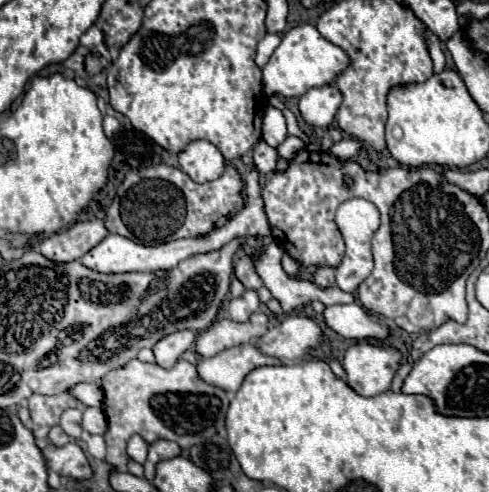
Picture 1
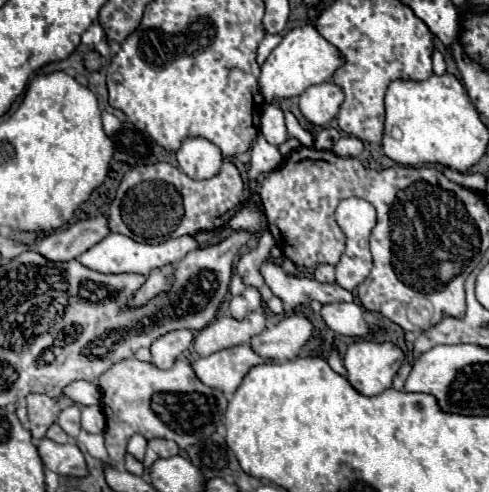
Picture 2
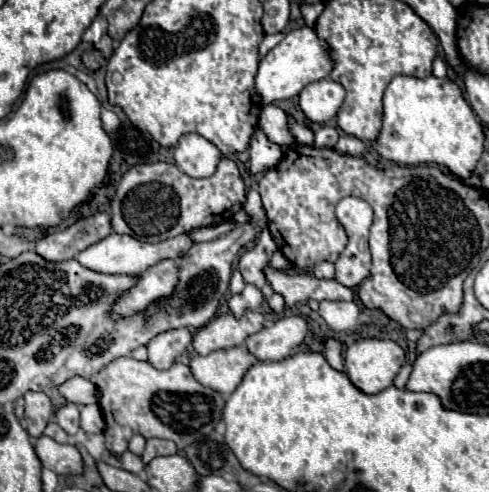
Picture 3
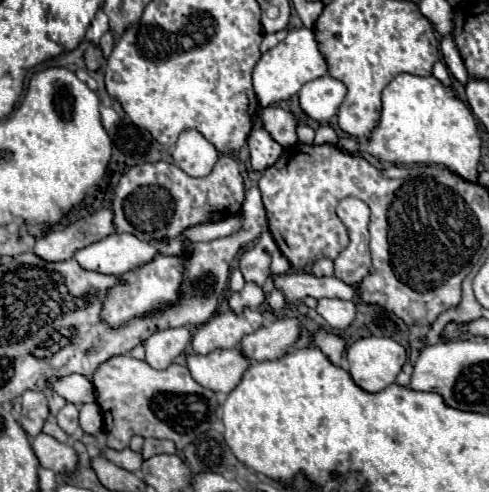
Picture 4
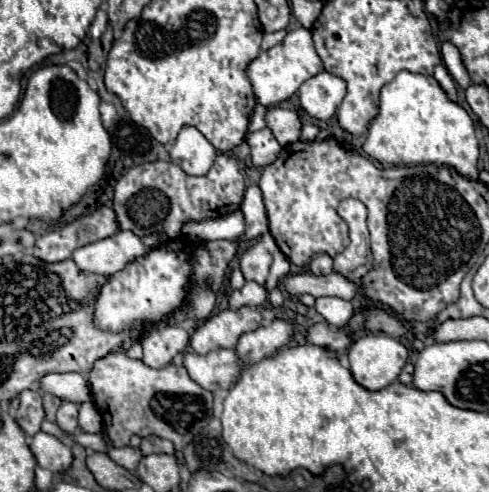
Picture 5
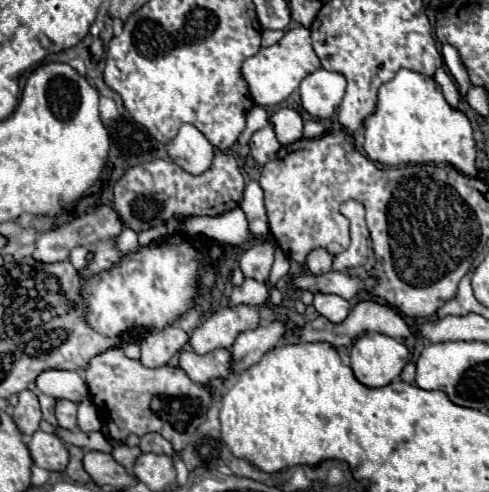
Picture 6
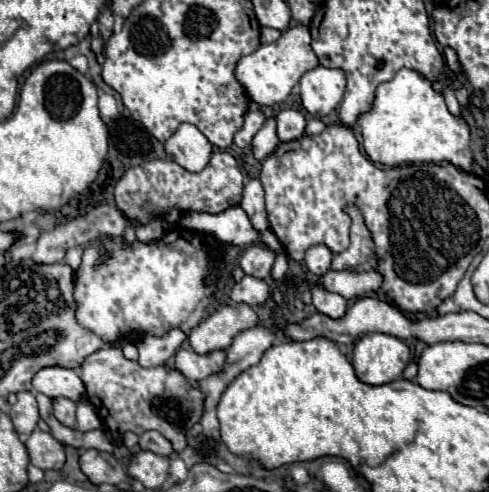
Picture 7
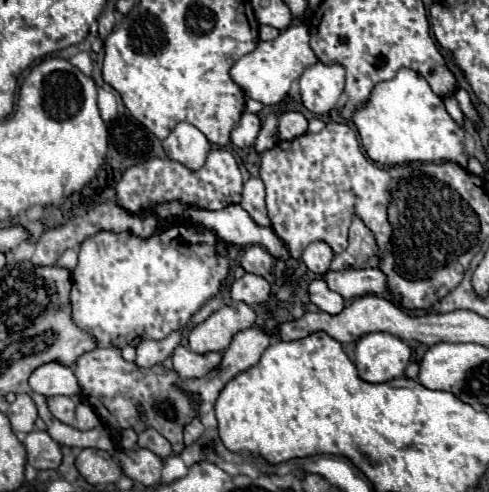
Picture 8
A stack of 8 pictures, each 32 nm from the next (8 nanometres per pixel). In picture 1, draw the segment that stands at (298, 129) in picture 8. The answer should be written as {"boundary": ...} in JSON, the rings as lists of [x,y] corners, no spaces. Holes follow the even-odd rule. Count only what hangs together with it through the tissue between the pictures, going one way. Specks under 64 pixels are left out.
{"boundary":[[[268,106],[266,112],[264,112],[264,118],[262,118],[262,136],[264,140],[270,144],[270,146],[278,146],[286,140],[286,122],[284,122],[284,116],[278,108],[274,106]]]}

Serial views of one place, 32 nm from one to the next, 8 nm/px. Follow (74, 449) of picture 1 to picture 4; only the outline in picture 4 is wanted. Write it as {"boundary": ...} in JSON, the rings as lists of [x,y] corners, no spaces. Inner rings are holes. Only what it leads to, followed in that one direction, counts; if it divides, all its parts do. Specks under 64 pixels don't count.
{"boundary":[[[38,434],[32,440],[32,450],[40,462],[42,468],[48,468],[52,472],[74,472],[76,470],[76,452],[72,446],[58,442],[56,438],[48,436],[48,434]]]}

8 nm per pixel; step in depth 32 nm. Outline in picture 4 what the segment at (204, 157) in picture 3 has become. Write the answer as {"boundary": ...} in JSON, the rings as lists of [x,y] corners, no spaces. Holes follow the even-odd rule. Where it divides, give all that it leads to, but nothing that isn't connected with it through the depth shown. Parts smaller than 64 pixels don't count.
{"boundary":[[[184,130],[172,148],[174,164],[188,176],[208,176],[218,156],[218,150],[198,130]]]}

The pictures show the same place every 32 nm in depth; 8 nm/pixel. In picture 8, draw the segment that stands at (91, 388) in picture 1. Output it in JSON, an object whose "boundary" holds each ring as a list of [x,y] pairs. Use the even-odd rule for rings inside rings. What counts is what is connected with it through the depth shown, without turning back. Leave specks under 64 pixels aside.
{"boundary":[[[50,362],[50,364],[42,364],[38,366],[28,380],[30,388],[38,394],[44,396],[78,396],[80,388],[78,388],[78,380],[74,376],[74,372],[58,362]]]}

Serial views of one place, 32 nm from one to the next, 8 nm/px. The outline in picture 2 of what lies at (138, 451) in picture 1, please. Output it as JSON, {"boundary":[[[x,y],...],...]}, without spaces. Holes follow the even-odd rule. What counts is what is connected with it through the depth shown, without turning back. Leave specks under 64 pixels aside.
{"boundary":[[[134,434],[134,436],[130,438],[130,442],[128,442],[128,452],[130,452],[134,458],[142,460],[142,458],[144,458],[144,452],[146,452],[146,440],[144,440],[144,436]]]}

